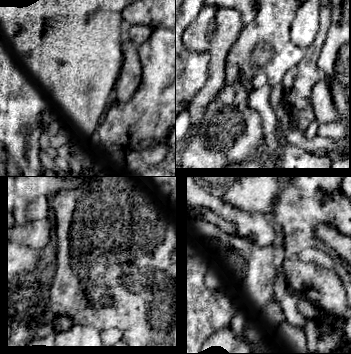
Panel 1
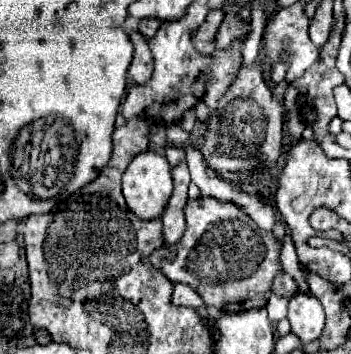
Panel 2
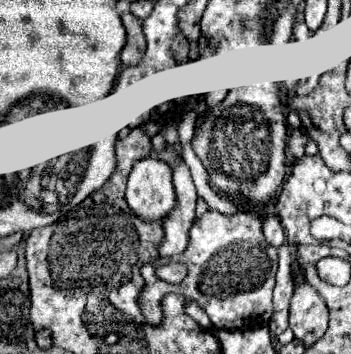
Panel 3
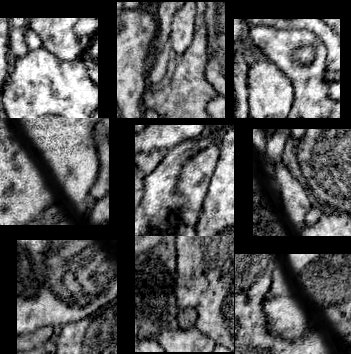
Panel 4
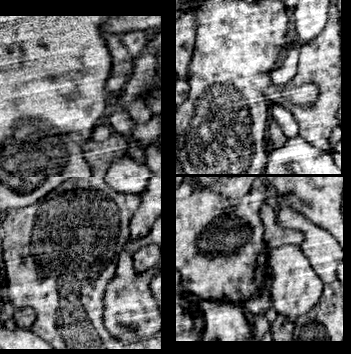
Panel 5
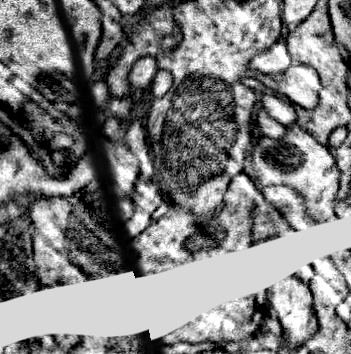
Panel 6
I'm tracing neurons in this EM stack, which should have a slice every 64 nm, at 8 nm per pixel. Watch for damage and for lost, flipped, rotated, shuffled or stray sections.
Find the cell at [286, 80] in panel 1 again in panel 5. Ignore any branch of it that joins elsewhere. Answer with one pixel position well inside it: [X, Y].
[320, 60]

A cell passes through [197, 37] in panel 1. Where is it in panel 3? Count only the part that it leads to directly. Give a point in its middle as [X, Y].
[189, 17]

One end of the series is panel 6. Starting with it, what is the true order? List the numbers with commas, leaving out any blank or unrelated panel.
6, 5, 4, 3, 2, 1

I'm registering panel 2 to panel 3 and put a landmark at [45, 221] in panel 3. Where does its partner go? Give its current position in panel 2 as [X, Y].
[39, 207]

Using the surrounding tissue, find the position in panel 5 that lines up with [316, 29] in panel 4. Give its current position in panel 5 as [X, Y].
[332, 226]

